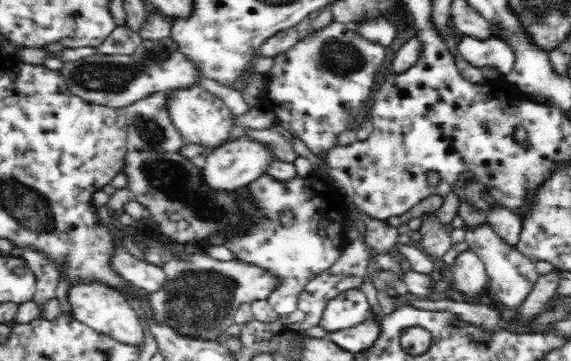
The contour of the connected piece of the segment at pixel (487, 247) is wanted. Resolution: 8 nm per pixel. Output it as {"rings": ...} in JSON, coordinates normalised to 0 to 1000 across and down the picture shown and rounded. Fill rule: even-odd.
{"rings":[[[855,615],[818,632],[814,668],[849,731],[856,787],[872,831],[876,831],[876,842],[900,864],[914,828],[932,803],[944,767],[937,723],[900,687],[897,676],[890,676],[879,654],[872,654]]]}

